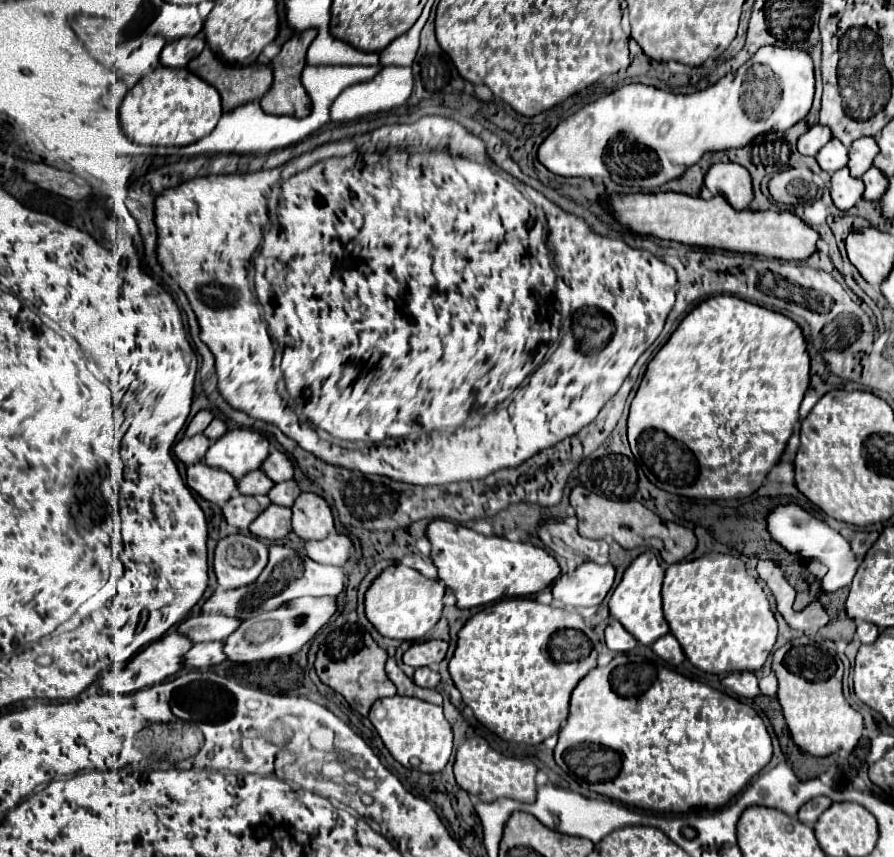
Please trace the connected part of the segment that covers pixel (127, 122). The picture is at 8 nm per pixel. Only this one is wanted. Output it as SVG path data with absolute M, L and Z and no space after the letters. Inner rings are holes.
M163 65L141 77L119 105L123 131L139 145L191 145L215 129L221 113L221 99L215 87L203 83L203 79L189 69L171 69Z

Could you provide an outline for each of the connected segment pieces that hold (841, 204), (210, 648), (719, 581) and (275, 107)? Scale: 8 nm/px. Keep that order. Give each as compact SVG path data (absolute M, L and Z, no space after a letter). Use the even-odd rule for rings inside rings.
M843 167L833 175L831 197L837 209L851 209L863 197L863 181L849 175L849 169Z
M213 641L213 643L195 643L187 655L185 655L185 667L193 669L203 669L203 667L213 667L225 661L223 653L223 643Z
M707 553L693 561L669 565L663 579L663 613L687 655L701 671L757 671L777 639L777 621L765 591L747 575L745 563L734 555Z
M309 29L309 31L303 31L303 33L297 33L293 35L279 51L279 55L271 61L271 67L273 67L273 85L271 89L267 91L267 95L261 99L261 109L265 113L273 113L273 115L289 115L289 117L305 117L309 111L311 111L311 99L305 91L305 87L301 85L301 71L305 67L305 53L311 45L311 41L315 39L317 31L315 29Z

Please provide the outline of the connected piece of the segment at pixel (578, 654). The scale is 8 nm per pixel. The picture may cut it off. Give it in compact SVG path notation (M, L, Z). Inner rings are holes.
M505 599L475 613L461 627L457 633L457 649L449 661L449 673L463 703L473 709L477 721L489 731L497 733L505 741L539 745L559 731L561 721L569 713L571 691L579 679L597 665L597 651L591 635L591 629L585 627L577 613L541 605L533 599Z

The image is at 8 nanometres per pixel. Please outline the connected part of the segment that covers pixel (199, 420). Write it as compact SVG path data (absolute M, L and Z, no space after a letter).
M207 409L199 411L199 413L189 421L189 425L187 425L187 429L185 429L185 437L193 437L193 435L197 435L197 433L203 433L205 427L211 423L211 419L213 419L211 411L207 411Z

